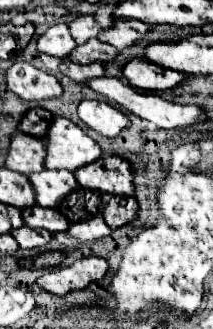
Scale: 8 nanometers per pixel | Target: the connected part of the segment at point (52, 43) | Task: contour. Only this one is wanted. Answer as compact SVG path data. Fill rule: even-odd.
M55 24L51 26L37 42L39 52L55 56L55 58L69 58L69 54L73 52L73 48L77 46L73 42L73 36L69 34L69 26L67 24Z

